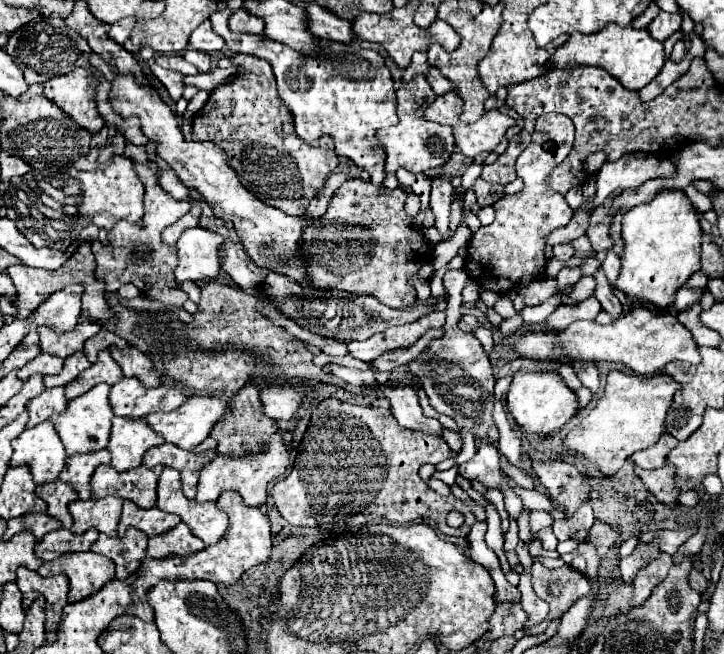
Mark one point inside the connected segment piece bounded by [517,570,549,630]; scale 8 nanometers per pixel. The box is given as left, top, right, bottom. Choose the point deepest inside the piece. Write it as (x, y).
(537, 609)

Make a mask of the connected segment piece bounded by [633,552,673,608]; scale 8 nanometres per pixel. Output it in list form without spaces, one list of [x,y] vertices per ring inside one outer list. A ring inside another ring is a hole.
[[[659,554],[655,560],[649,562],[649,566],[643,566],[637,572],[637,578],[633,580],[635,586],[635,594],[633,594],[633,608],[641,606],[641,602],[645,602],[651,596],[651,590],[667,576],[669,568],[671,568],[671,556],[669,554]]]

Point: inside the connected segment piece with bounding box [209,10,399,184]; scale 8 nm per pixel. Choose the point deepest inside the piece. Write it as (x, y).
(348, 94)

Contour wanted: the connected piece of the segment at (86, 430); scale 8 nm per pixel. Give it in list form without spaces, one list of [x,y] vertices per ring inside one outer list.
[[[97,384],[95,388],[91,388],[83,396],[71,400],[65,412],[49,416],[49,422],[55,426],[59,438],[65,446],[67,456],[97,452],[97,450],[103,450],[107,446],[109,434],[111,434],[111,418],[113,418],[113,412],[109,406],[109,390],[111,390],[111,386]]]

